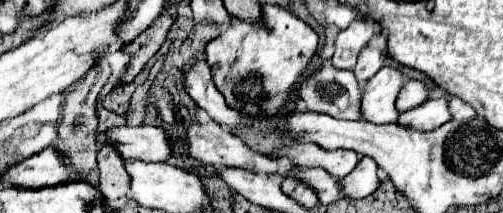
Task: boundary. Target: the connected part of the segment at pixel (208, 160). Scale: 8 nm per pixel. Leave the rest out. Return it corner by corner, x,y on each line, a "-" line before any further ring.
209,121
205,125
191,125
187,131
187,141
189,141
189,151
195,159
199,159
205,165
213,165
213,167
239,167
239,169
251,169
257,173
265,173
265,175
275,175
277,173
277,161
271,159
269,155
257,153
251,147
247,147
241,137
233,135
227,129
221,129
217,123

